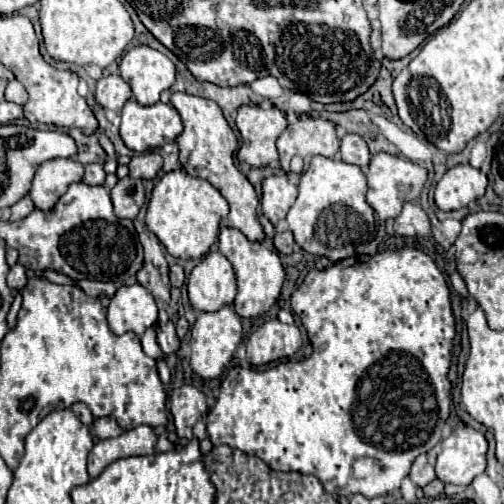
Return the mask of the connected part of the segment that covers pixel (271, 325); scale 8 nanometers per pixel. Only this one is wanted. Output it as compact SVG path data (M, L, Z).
M276 318L268 320L246 342L248 362L252 366L262 366L280 358L290 358L298 352L300 344L298 326L282 324Z

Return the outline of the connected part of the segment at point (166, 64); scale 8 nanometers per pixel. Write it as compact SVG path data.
M136 46L122 56L120 76L130 84L138 104L152 106L174 84L174 64L150 46Z

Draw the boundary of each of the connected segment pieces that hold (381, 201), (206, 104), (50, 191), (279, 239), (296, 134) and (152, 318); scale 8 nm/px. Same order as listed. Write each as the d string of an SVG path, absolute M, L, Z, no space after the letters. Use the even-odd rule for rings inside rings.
M386 152L372 156L368 170L368 194L366 200L374 208L380 220L396 218L406 202L418 200L422 188L426 184L426 168L400 156L390 156Z
M172 92L170 104L178 110L184 122L182 134L176 138L176 144L180 148L180 164L182 168L194 176L194 178L204 178L208 180L230 204L230 214L224 218L224 224L228 228L238 228L242 230L250 240L260 240L262 238L262 228L256 218L256 206L258 198L250 182L242 176L242 172L234 164L234 150L238 148L238 138L228 126L226 118L222 116L220 106L214 100L190 96L186 92Z
M54 158L44 162L32 182L30 198L38 210L52 210L72 182L80 182L84 166L74 158Z
M278 232L274 236L274 246L280 254L292 254L292 246L294 246L294 238L292 238L292 232Z
M304 116L298 122L290 124L276 142L280 152L280 164L286 172L290 172L288 164L292 156L300 156L304 166L312 160L312 156L326 156L336 158L340 142L336 138L336 128L332 122L324 118Z
M140 284L122 286L108 306L108 324L114 334L144 334L158 320L154 296Z

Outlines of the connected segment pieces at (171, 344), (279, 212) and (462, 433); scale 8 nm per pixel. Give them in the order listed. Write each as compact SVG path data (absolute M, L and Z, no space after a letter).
M172 322L156 326L156 340L158 340L158 344L160 344L164 354L174 354L180 348L180 342L178 342L178 336L176 336L176 328L174 328Z
M268 176L262 182L262 214L272 222L278 224L286 218L288 210L292 208L298 196L298 188L290 184L288 176Z
M461 424L442 440L442 452L436 460L436 476L446 484L468 486L486 470L488 442L480 430Z

